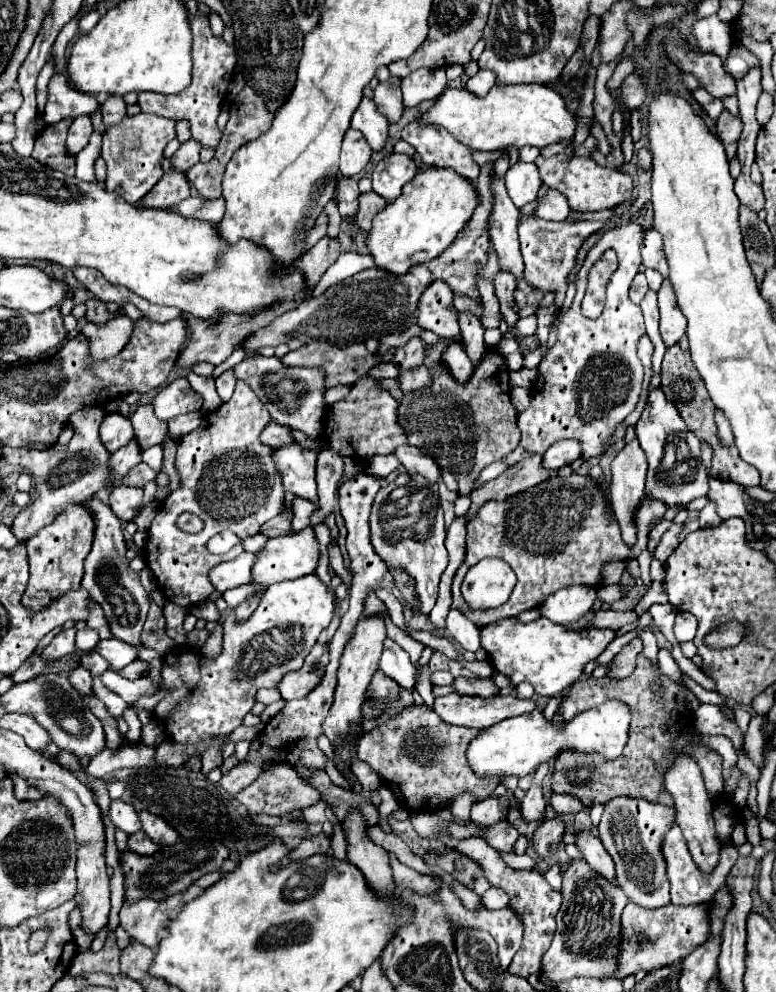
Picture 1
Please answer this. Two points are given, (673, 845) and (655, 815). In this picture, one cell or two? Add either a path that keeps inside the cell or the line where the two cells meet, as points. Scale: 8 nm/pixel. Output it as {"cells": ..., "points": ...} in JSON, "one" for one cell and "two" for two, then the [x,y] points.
{"cells":"two","points":[[671,903],[671,884],[667,877],[666,863],[662,854],[661,847],[666,832],[675,823]]}

